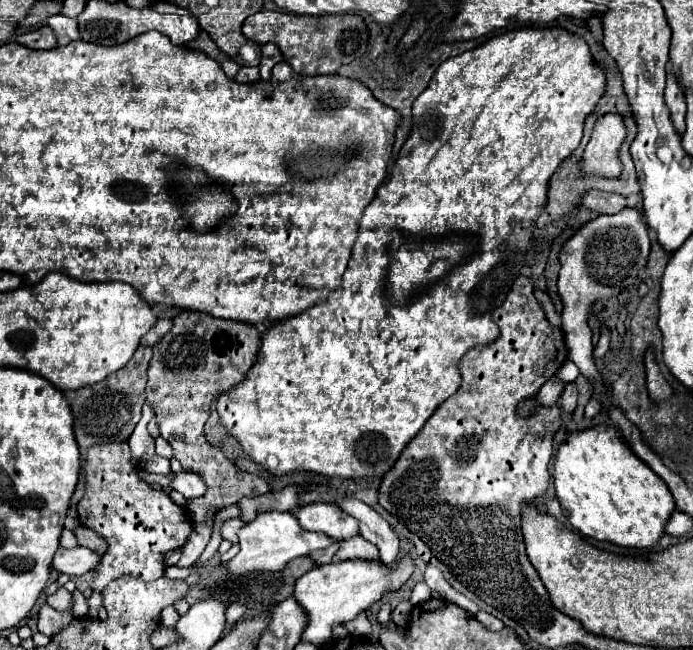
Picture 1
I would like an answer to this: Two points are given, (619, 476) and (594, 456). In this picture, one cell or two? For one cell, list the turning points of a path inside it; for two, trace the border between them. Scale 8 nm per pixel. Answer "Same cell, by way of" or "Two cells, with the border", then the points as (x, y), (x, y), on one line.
Same cell, by way of (605, 468)

